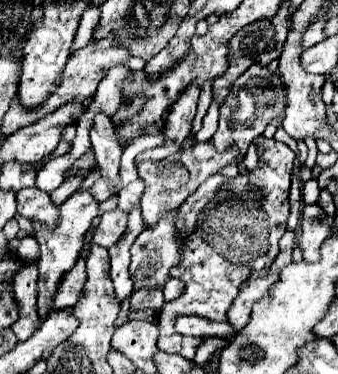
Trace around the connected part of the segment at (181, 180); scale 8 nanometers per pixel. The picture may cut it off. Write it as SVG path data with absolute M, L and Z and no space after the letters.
M197 141L191 149L181 149L163 161L135 163L139 177L145 181L145 193L141 197L141 211L145 225L155 223L163 211L171 211L171 207L179 207L207 177L219 173L219 169L223 169L225 165L239 165L245 159L245 155L241 155L233 147L225 151L217 151L213 147L215 147L213 141L203 141L203 143Z

